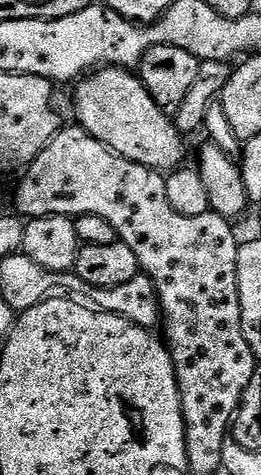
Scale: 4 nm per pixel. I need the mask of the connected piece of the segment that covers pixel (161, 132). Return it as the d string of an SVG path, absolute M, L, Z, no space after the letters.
M104 67L86 74L77 88L75 113L79 116L78 124L104 147L150 169L174 171L184 164L184 134L169 114L153 103L153 95L149 95L132 70Z

